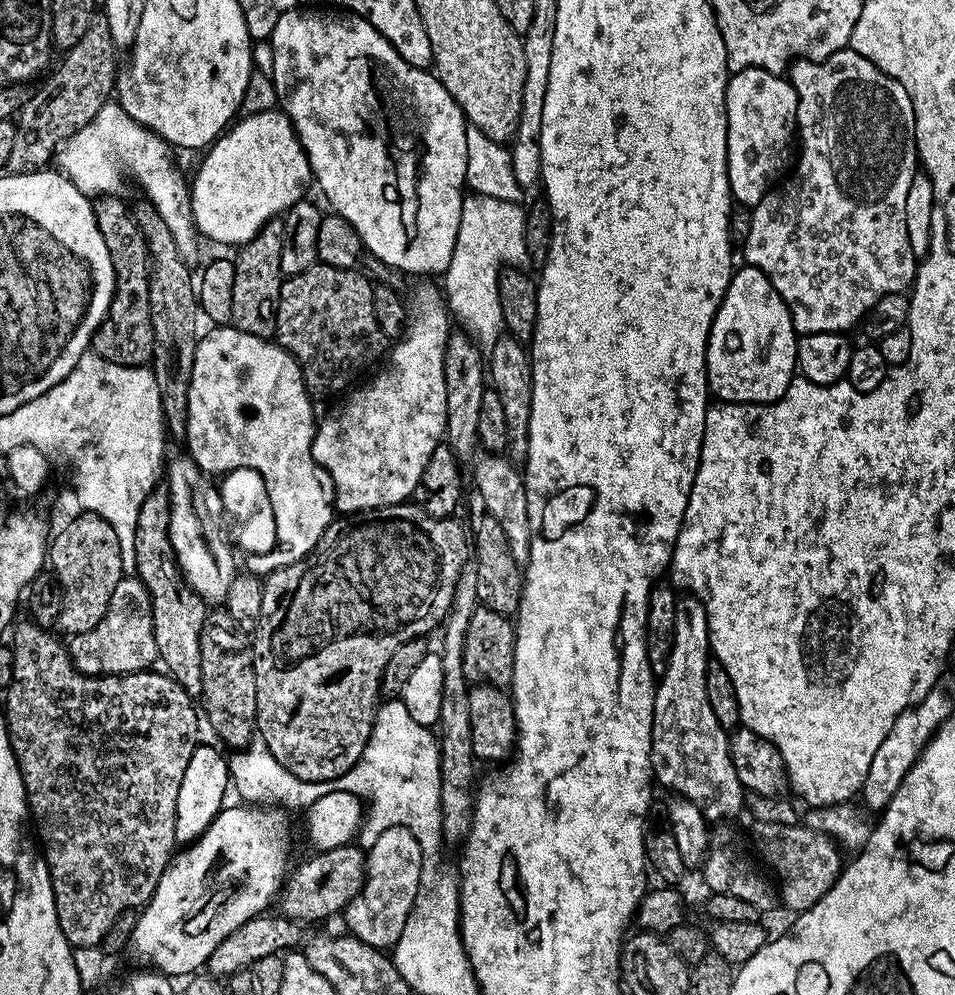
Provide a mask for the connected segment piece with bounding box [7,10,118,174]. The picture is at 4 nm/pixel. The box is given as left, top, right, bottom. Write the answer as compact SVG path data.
M97 10L90 18L90 26L86 26L86 34L82 34L82 38L78 38L75 46L63 53L64 61L56 69L54 69L55 67L51 69L52 77L36 93L33 91L23 108L20 109L14 150L10 150L8 159L7 171L9 173L38 172L45 166L51 165L48 163L51 160L53 163L60 145L65 144L78 130L82 130L82 126L89 124L94 118L94 114L98 114L98 110L102 110L102 106L109 103L118 79L116 55L118 55L118 49L114 44L114 39L110 36L107 19L104 17L103 11Z

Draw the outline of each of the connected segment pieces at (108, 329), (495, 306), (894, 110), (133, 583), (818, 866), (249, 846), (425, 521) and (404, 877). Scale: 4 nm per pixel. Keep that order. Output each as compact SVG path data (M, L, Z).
M105 194L94 204L98 230L102 230L102 238L106 238L106 250L110 250L110 262L114 262L116 296L112 299L112 309L108 311L108 319L94 334L90 348L91 351L115 364L142 368L151 365L154 350L148 305L150 261L144 236L138 230L129 205L127 203L124 205L120 198L116 194Z
M476 192L465 195L462 202L454 254L450 266L442 274L442 295L449 313L464 323L463 331L484 350L491 349L504 332L502 306L498 302L498 278L502 269L507 266L524 270L530 265L530 254L526 254L524 213L525 209L519 203Z
M851 50L835 52L824 60L793 60L790 65L790 79L798 94L798 159L787 179L773 187L752 208L750 234L744 240L742 251L748 259L745 261L751 267L762 270L762 274L770 278L776 293L786 302L788 313L792 316L792 327L800 336L823 332L848 334L855 324L857 327L863 321L864 315L868 313L870 306L874 306L874 302L878 302L878 298L911 289L912 281L916 279L918 258L914 250L910 250L910 234L906 234L906 193L910 191L910 182L918 174L914 106L910 102L910 94L906 94L898 81L878 70L878 66L874 66L866 58L862 58L862 54Z
M135 574L125 575L110 598L108 613L86 634L71 637L66 644L72 664L83 676L127 676L143 672L157 663L154 642L152 599L146 586Z
M756 822L751 826L756 852L772 867L771 875L778 885L779 903L784 908L793 908L796 914L802 913L813 908L836 885L842 871L842 848L831 836L805 828L803 823L782 826L774 822Z
M225 806L210 822L208 829L187 845L185 852L173 855L168 869L162 874L151 900L137 915L132 931L130 952L136 955L137 965L147 966L169 978L191 977L207 965L210 954L238 926L250 918L267 913L279 897L280 889L290 871L288 864L287 811L276 806Z
M405 502L403 504L388 504L385 508L371 508L369 512L358 512L355 514L344 514L339 518L333 519L328 525L328 529L322 534L322 538L318 538L318 542L311 550L304 555L298 562L294 562L290 566L282 566L278 570L274 570L269 576L263 577L264 589L262 590L262 614L260 622L256 625L256 631L251 637L252 641L252 657L254 658L254 686L256 687L256 732L266 742L266 746L270 750L270 754L274 754L274 758L278 758L278 762L282 762L282 766L286 766L286 770L290 770L290 774L294 774L298 778L308 781L313 786L319 786L327 782L334 782L342 774L346 774L358 762L358 758L362 758L362 750L366 750L366 742L372 733L372 727L376 721L376 709L382 703L382 674L386 670L386 662L390 662L390 657L394 655L394 650L398 650L398 646L402 646L406 642L417 638L427 637L427 632L432 632L441 627L444 621L448 619L448 612L452 609L454 602L454 594L456 587L460 581L460 576L465 572L470 564L470 532L464 529L462 525L456 521L456 518L441 518L426 514L426 510L422 510L420 505L415 502Z
M404 826L384 830L374 846L367 849L364 886L342 913L347 931L372 948L388 950L395 947L420 892L422 864L421 846L410 830Z

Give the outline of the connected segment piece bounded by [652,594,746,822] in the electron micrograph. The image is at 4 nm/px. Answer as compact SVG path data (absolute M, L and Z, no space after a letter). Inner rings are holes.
M681 595L676 601L676 625L670 658L664 675L659 677L656 685L652 719L652 770L655 783L659 787L661 784L662 787L669 788L672 794L700 808L705 820L715 822L728 820L740 811L743 813L746 808L746 793L742 782L738 782L738 774L730 758L729 733L720 725L718 718L714 718L714 709L710 706L710 698L706 694L706 670L709 659L706 610L696 596Z

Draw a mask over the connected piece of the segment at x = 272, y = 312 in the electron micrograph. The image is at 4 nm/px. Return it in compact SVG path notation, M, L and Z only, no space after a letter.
M277 218L269 220L263 228L253 235L247 244L234 256L234 310L231 327L242 330L246 334L254 334L263 340L272 340L276 335L276 311L282 277L282 238L284 237L284 221Z

